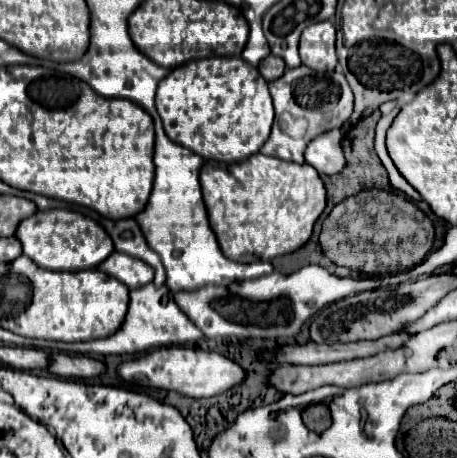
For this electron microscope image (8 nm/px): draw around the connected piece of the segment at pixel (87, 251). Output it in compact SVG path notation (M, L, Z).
M63 208L39 210L33 216L25 218L17 228L17 238L21 240L23 254L29 256L35 264L49 270L61 272L79 272L81 268L97 268L103 260L113 254L113 240L101 224L95 220Z

